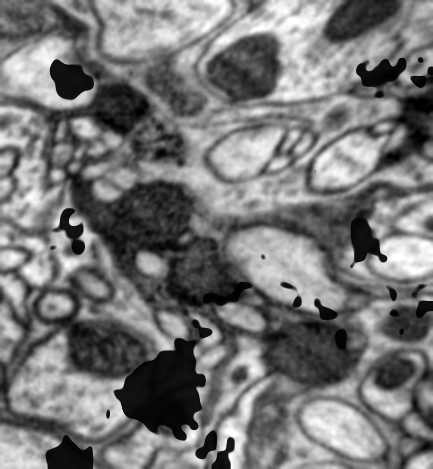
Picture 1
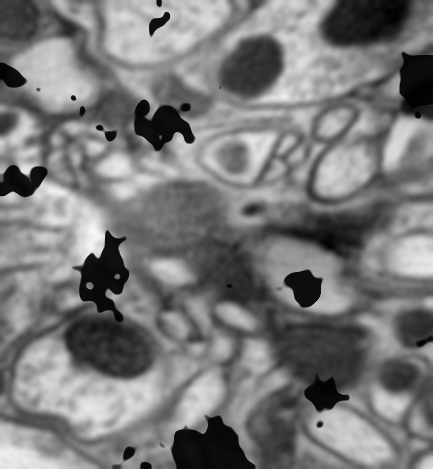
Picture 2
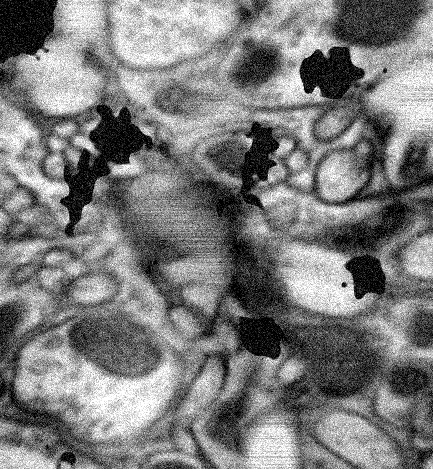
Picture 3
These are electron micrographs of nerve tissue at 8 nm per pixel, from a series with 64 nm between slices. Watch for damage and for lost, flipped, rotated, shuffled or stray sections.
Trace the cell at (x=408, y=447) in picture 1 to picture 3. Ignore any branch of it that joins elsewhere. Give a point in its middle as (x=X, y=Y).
(x=424, y=444)

